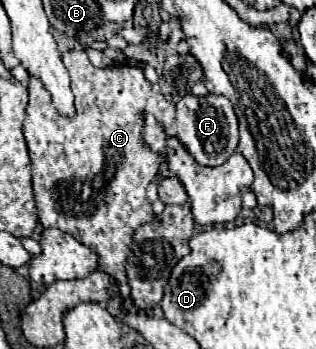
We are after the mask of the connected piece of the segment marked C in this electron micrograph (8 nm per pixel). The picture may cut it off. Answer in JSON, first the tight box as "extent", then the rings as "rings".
{"extent":[23,50,175,298],"rings":[[[65,50],[61,56],[63,64],[69,68],[71,76],[71,92],[75,96],[75,116],[61,116],[53,106],[51,94],[43,88],[43,82],[37,76],[29,78],[29,104],[23,122],[23,136],[27,142],[31,170],[33,170],[33,192],[35,204],[39,212],[39,222],[45,228],[59,228],[89,250],[99,256],[99,270],[113,276],[119,284],[119,294],[123,298],[129,296],[127,284],[127,258],[131,254],[131,240],[139,226],[149,224],[153,216],[151,202],[145,196],[147,184],[157,176],[161,162],[165,156],[161,152],[153,152],[141,136],[145,112],[153,114],[167,136],[175,136],[175,104],[165,100],[163,94],[155,94],[151,84],[145,80],[141,68],[137,66],[111,66],[111,68],[95,68],[83,50]]]}

